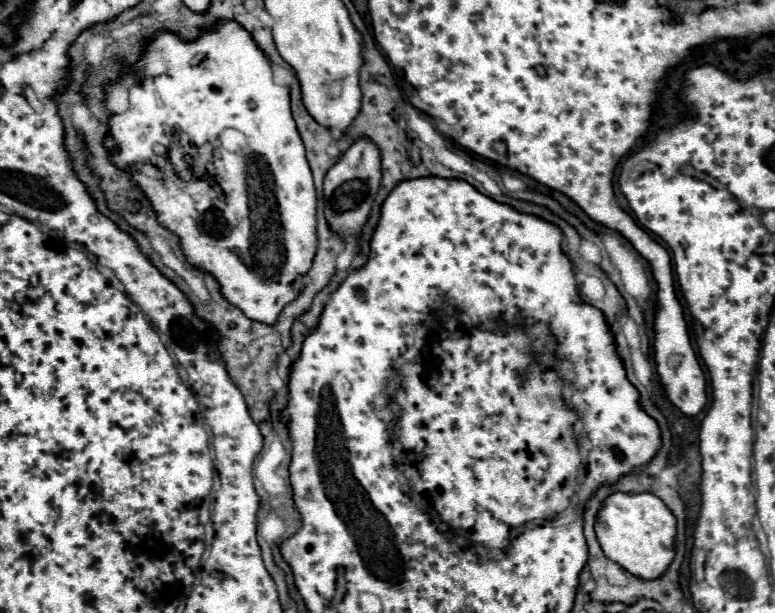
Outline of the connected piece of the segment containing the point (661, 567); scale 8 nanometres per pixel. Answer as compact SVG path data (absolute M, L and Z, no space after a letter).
M623 492L611 494L603 502L601 512L597 514L595 532L605 556L641 580L661 578L675 558L677 520L657 496L647 492L645 494L623 494Z

